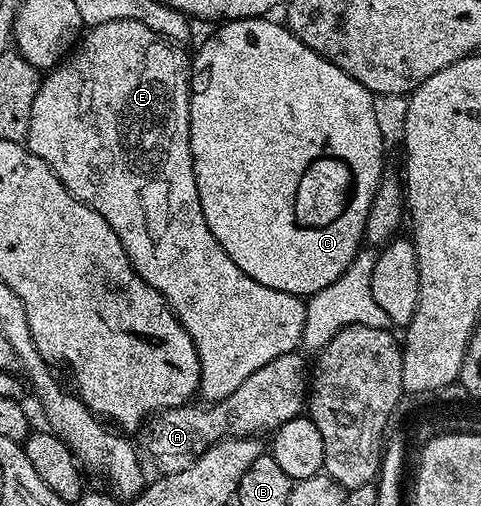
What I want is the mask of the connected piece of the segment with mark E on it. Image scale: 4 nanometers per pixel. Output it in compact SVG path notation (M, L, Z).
M128 19L105 21L101 25L90 28L78 40L74 50L42 76L37 89L37 97L33 97L29 133L25 146L31 154L41 157L41 161L45 161L49 169L53 169L61 185L65 185L65 189L69 189L69 193L73 193L77 201L89 205L89 209L101 213L101 217L109 221L109 229L117 233L117 241L121 241L132 269L149 285L153 285L153 289L157 289L161 297L165 297L169 309L177 317L177 321L181 321L185 333L189 333L197 349L197 357L201 361L198 394L204 395L207 398L204 400L214 404L229 397L251 373L257 372L257 369L261 369L263 365L267 365L274 358L281 357L282 354L294 352L302 344L307 305L300 296L269 289L253 281L253 277L249 277L241 269L237 269L229 253L221 249L217 237L213 237L205 221L205 213L201 213L201 197L197 193L197 177L193 169L193 153L191 152L191 73L188 56L183 56L183 50L182 46L172 43L162 35L153 33L149 25L141 25L141 21L129 21Z

